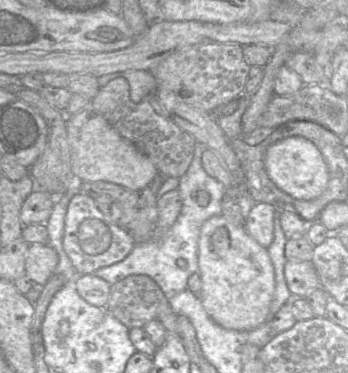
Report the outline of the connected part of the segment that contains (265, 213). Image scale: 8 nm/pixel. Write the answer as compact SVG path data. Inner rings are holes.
M256 203L245 221L245 230L261 246L268 249L274 239L274 219L278 213L268 203Z

